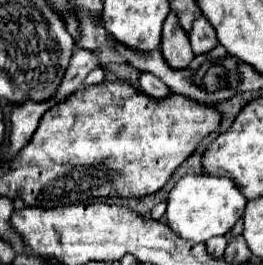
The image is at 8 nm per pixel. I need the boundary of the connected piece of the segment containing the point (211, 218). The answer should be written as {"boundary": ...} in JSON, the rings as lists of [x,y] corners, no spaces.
{"boundary":[[[185,175],[169,191],[167,199],[167,223],[183,239],[193,243],[205,243],[215,235],[231,231],[235,221],[243,215],[247,199],[241,195],[237,185],[229,177],[213,175]]]}

